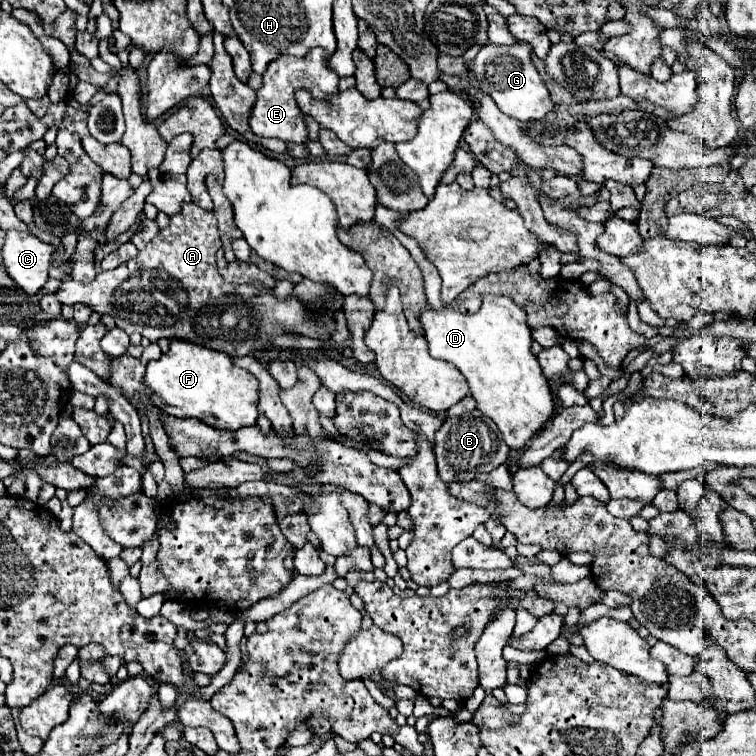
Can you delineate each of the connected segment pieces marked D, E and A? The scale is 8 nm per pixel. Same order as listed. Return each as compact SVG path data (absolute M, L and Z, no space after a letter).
M487 294L483 296L481 310L475 314L459 314L453 308L435 312L433 308L429 308L421 314L421 324L429 342L431 356L453 364L463 374L473 398L477 400L477 408L497 424L503 440L511 450L523 450L527 442L553 418L555 412L555 394L549 386L549 380L543 376L537 358L531 354L533 338L527 326L525 310L507 296Z
M315 48L311 50L309 56L305 58L295 58L295 56L279 56L273 60L263 74L263 86L257 90L257 102L253 106L249 124L251 130L257 136L267 136L267 138L281 138L285 142L293 144L305 144L307 142L307 124L305 116L299 110L295 102L295 90L311 90L315 98L333 98L335 92L339 92L339 78L337 74L329 68L329 64L323 60L323 50Z
M189 202L181 206L179 214L171 216L171 226L159 230L137 258L115 270L101 272L89 284L77 280L61 282L55 296L67 306L81 302L99 314L111 314L127 334L139 332L151 342L159 338L183 338L229 356L263 350L271 336L283 334L283 328L293 328L297 334L309 338L331 338L335 320L327 314L309 314L297 298L279 300L269 288L259 284L227 284L217 272L215 252L219 248L221 238L215 214Z

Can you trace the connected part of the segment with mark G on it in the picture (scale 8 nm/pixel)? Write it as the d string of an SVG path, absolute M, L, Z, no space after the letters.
M489 42L479 50L473 64L473 72L481 84L481 90L495 100L495 104L503 114L521 122L539 120L553 108L549 90L531 60L531 52L533 52L531 46L525 42L515 42L509 46L499 46Z

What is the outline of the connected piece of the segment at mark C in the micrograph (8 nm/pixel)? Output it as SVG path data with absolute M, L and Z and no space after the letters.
M7 230L3 262L9 276L33 296L49 280L49 266L55 250L53 244L41 242L31 232Z

